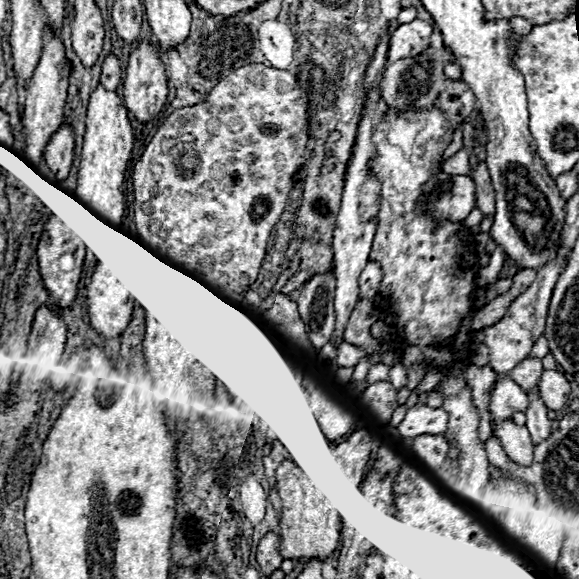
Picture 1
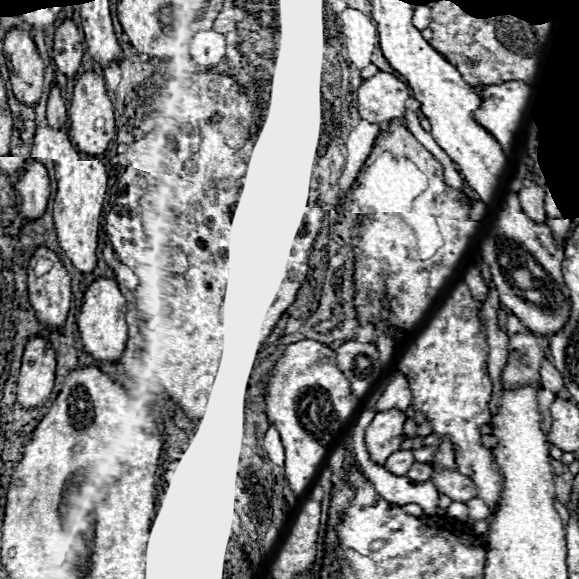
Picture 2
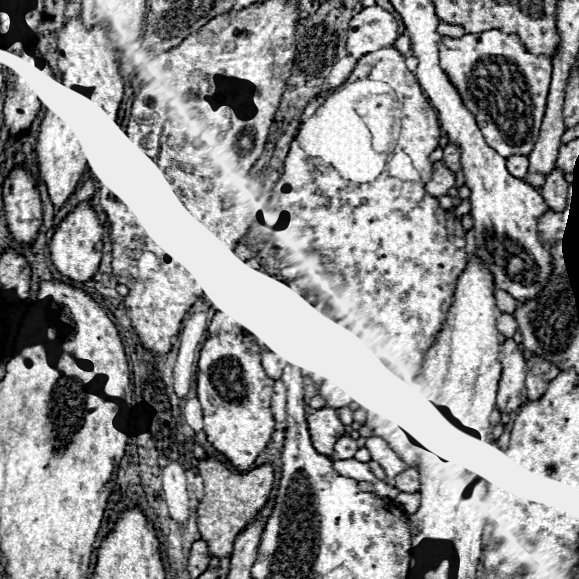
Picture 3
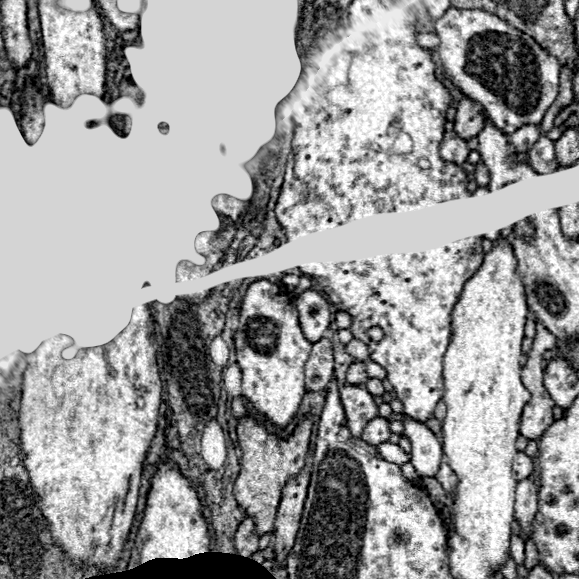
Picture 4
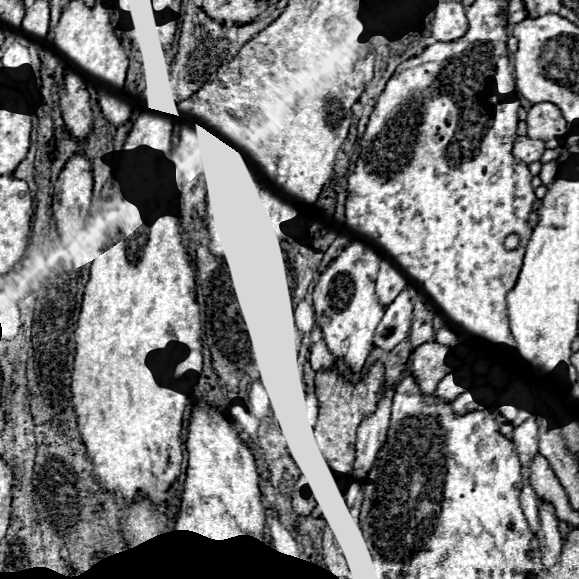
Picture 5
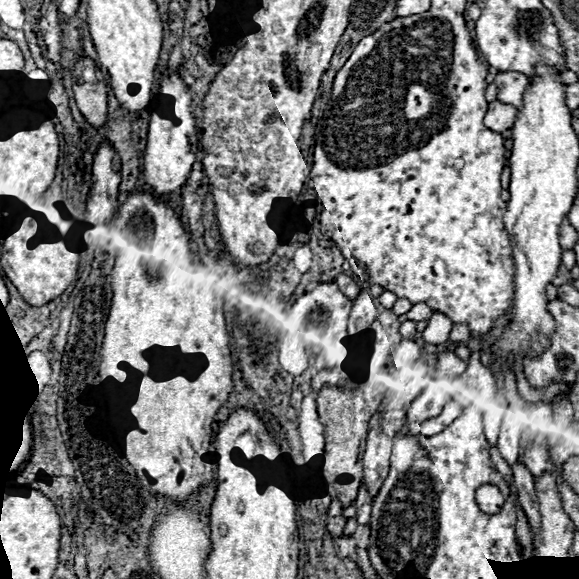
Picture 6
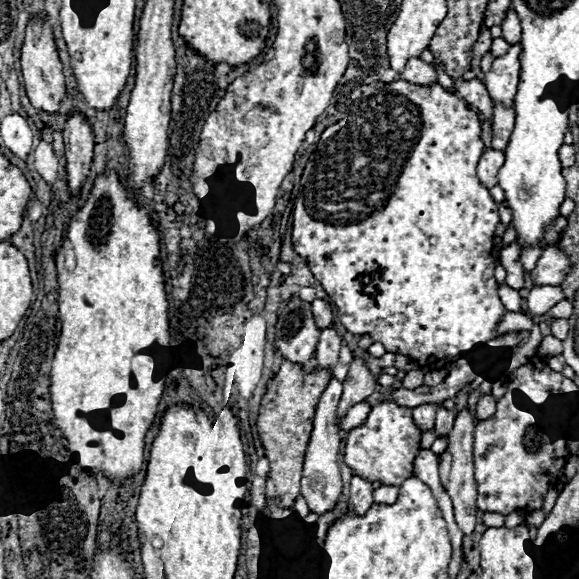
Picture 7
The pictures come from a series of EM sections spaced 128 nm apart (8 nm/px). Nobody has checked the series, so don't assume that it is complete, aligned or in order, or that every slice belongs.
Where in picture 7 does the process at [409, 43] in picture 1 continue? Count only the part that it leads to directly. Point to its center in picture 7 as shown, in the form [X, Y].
[419, 74]

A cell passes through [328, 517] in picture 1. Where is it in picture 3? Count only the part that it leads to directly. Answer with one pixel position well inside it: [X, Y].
[233, 498]

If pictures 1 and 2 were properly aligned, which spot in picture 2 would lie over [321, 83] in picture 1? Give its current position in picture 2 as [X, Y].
[263, 95]

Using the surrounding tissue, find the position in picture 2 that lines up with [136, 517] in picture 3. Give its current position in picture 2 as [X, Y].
[244, 574]

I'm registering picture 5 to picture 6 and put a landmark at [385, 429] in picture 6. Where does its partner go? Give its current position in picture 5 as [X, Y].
[383, 400]

